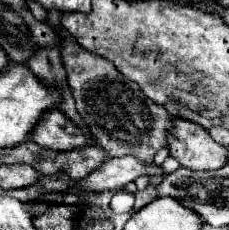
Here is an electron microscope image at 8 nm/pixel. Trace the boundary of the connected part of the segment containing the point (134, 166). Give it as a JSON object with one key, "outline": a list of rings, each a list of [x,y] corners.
{"outline":[[[121,156],[121,158],[107,158],[105,164],[93,172],[89,178],[81,180],[79,184],[87,190],[121,190],[129,182],[135,182],[137,176],[163,176],[163,168],[157,164],[143,164],[135,160],[135,156]]]}

